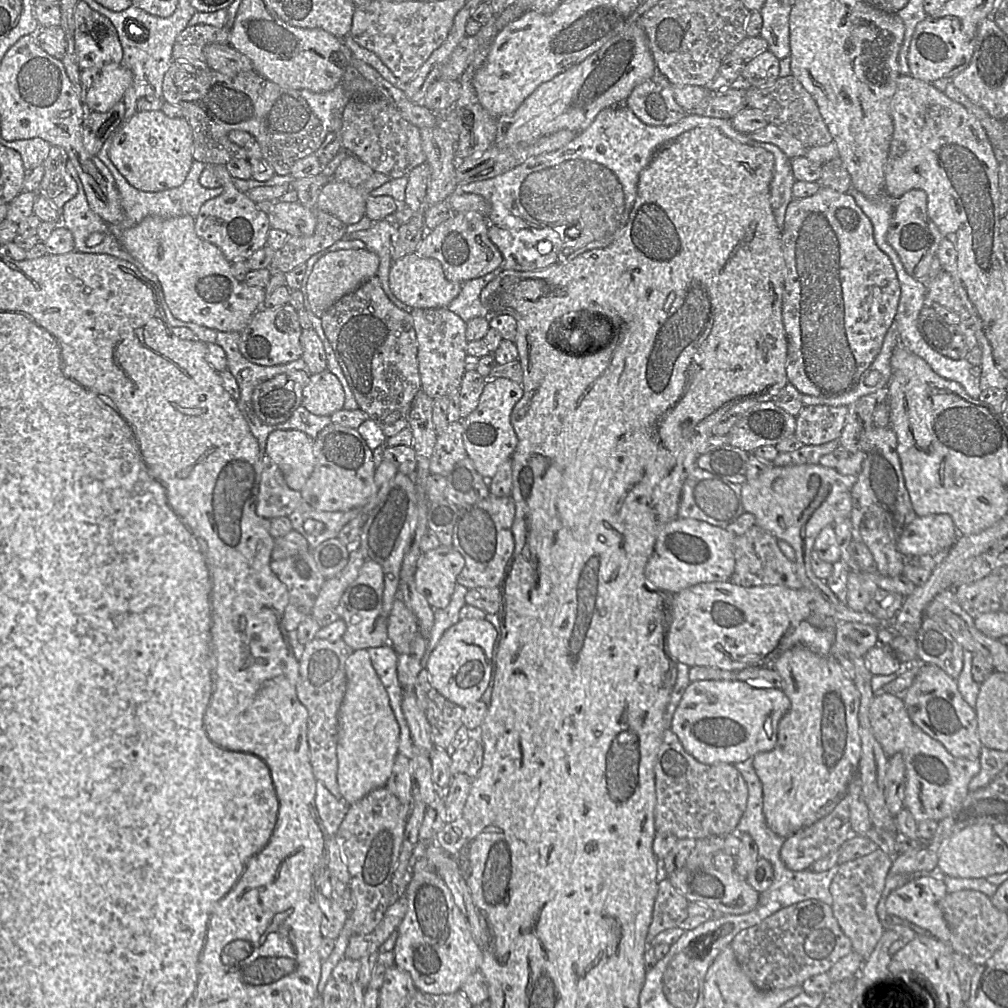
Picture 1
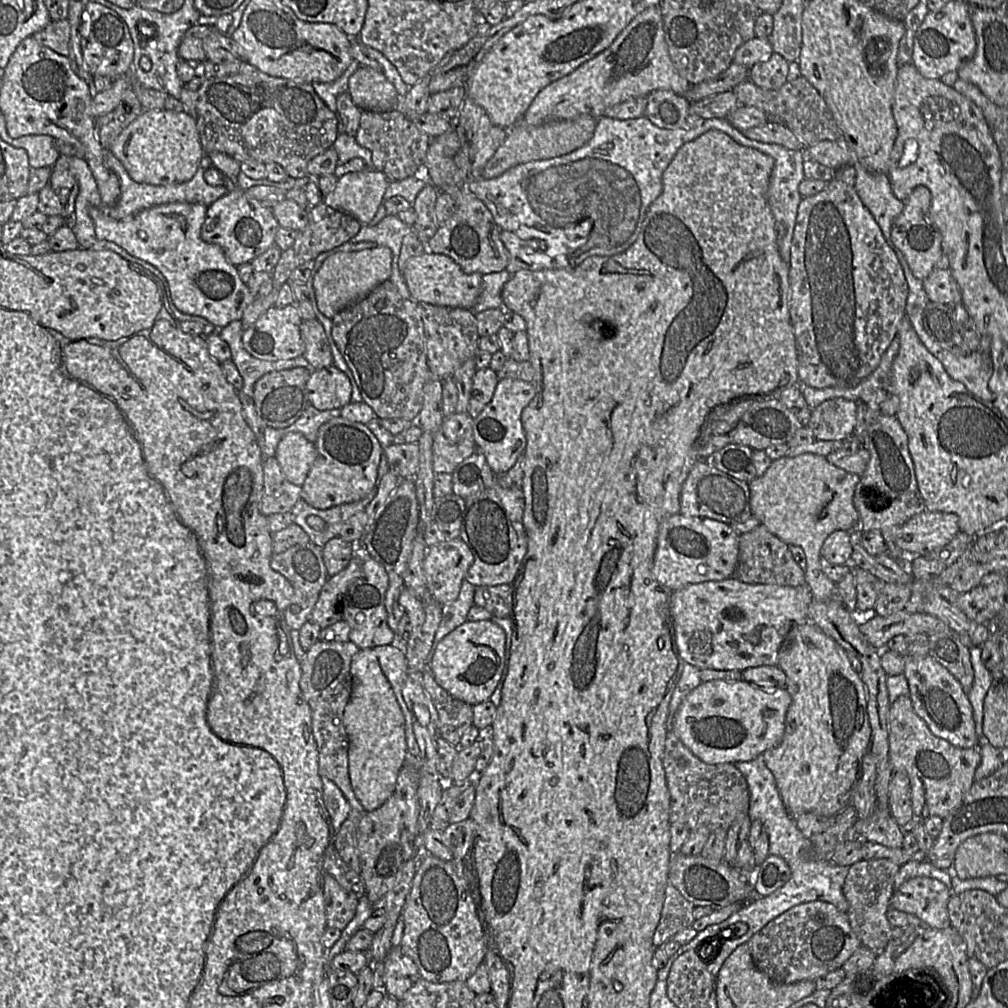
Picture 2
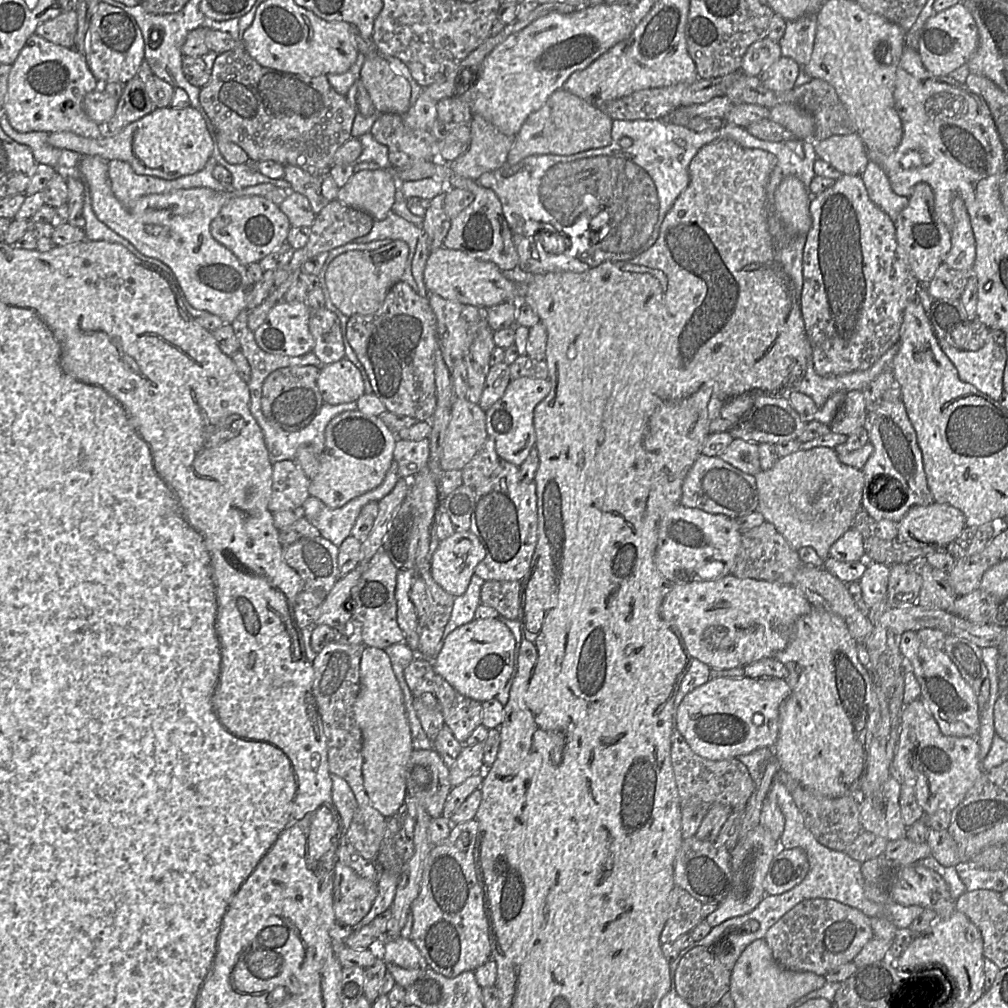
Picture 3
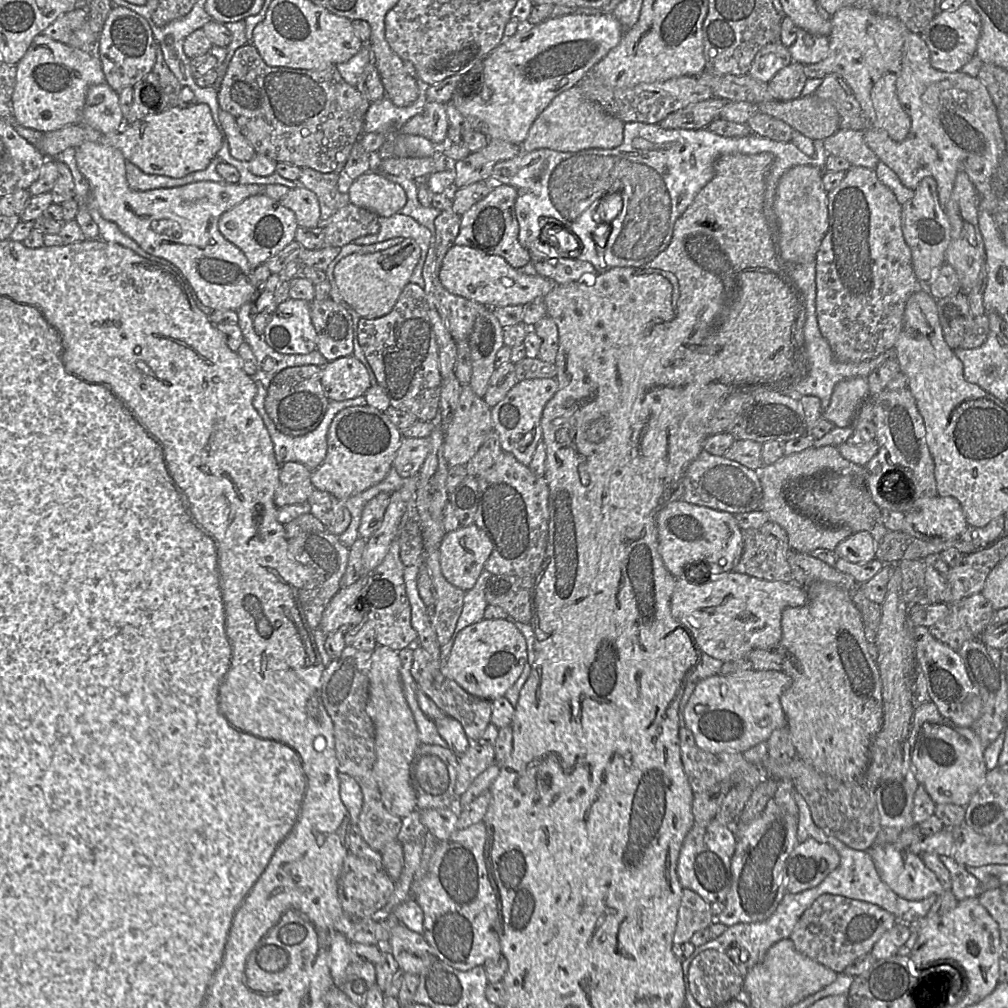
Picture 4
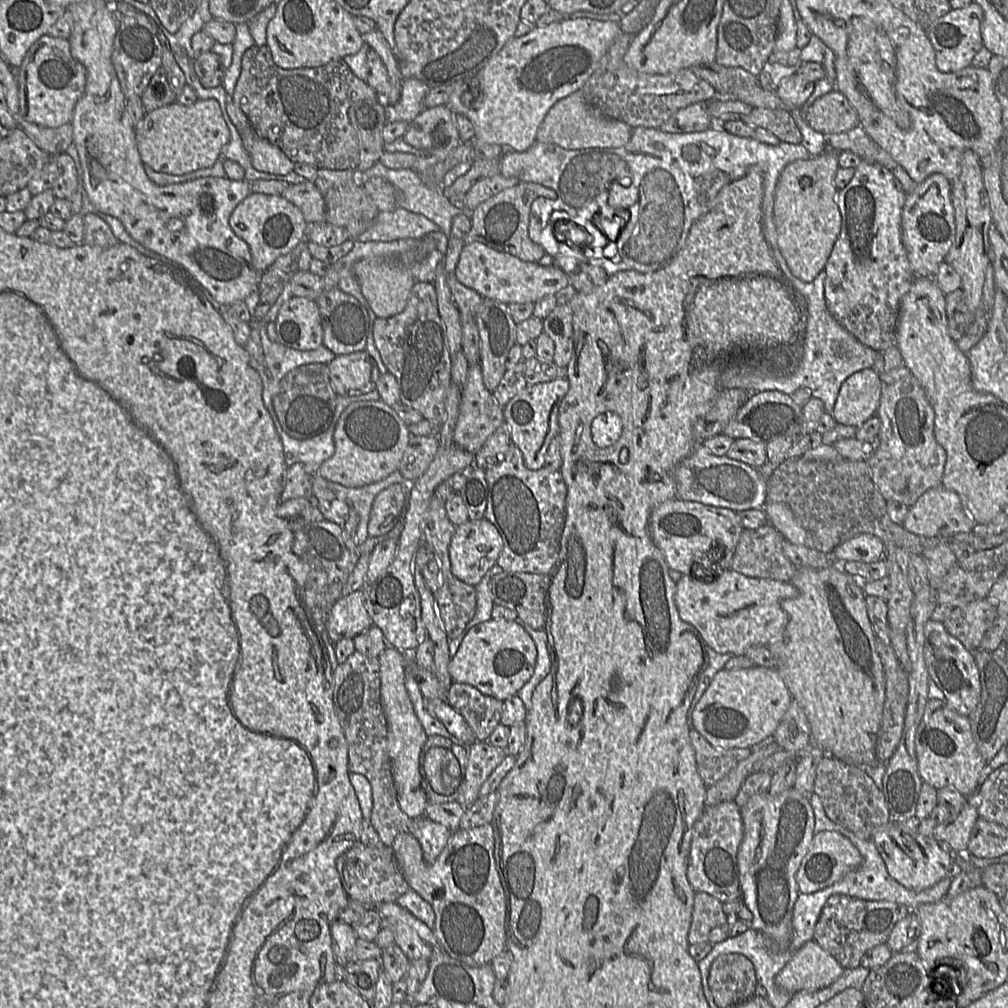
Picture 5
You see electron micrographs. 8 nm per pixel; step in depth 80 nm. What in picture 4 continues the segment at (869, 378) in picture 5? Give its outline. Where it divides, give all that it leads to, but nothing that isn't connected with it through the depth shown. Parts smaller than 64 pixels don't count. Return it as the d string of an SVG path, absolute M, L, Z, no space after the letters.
M855 377L836 385L822 417L834 427L852 427L861 405L869 398L868 379Z

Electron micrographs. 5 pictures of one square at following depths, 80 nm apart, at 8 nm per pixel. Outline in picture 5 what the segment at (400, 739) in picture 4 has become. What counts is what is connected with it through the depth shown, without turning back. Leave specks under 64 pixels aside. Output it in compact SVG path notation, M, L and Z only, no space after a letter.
M388 646L378 657L380 665L381 704L388 724L388 750L392 774L397 790L397 799L402 811L410 818L422 816L428 806L425 791L421 786L420 756L428 739L421 722L415 714L405 686L406 660L400 651Z

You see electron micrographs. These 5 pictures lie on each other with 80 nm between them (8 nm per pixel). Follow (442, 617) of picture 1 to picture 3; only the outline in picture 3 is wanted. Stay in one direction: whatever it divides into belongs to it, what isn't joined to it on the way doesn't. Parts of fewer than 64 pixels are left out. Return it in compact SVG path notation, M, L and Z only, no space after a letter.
M473 575L464 594L455 597L450 619L443 632L443 640L436 646L436 654L441 649L444 639L451 632L475 619L475 611L481 605L480 591L484 582L480 577Z

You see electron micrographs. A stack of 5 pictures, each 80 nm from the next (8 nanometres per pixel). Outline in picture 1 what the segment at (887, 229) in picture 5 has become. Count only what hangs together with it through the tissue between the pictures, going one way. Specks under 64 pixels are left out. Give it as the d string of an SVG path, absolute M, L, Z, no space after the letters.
M821 188L816 194L803 199L793 199L785 214L781 230L781 246L785 261L785 283L782 318L788 341L786 373L790 384L801 394L817 397L835 397L851 391L858 385L862 374L879 354L885 335L895 320L901 294L900 283L890 258L876 244L870 219L857 205L850 193L840 193Z

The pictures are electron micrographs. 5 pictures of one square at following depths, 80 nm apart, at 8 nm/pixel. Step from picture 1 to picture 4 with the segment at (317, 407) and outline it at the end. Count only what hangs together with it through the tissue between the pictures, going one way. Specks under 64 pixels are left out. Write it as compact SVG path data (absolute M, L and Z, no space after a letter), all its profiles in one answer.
M353 354L324 365L321 383L330 401L343 401L363 396L372 386L368 367Z

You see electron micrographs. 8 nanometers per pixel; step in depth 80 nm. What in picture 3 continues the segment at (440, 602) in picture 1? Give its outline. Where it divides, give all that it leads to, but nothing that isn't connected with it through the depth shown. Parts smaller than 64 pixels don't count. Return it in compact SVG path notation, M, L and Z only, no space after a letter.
M470 530L454 532L439 541L430 562L431 575L446 592L459 597L485 554L484 546Z

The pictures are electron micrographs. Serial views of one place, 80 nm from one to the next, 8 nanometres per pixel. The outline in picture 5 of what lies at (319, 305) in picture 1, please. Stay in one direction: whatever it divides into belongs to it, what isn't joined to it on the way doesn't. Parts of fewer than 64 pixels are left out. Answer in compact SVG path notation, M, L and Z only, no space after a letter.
M437 231L419 240L407 252L398 252L393 253L392 256L378 256L355 262L352 265L353 273L360 284L364 299L376 317L389 318L401 313L407 305L411 289L415 284L411 266L421 261L435 249L445 255L447 247L447 236L442 231Z

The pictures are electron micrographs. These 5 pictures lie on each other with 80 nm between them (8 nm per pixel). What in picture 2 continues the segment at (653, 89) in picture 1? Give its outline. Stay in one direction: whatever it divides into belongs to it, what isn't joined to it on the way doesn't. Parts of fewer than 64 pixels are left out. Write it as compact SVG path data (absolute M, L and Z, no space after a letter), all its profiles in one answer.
M656 90L647 96L644 117L665 129L692 129L701 125L704 118L690 111L690 103L670 90Z

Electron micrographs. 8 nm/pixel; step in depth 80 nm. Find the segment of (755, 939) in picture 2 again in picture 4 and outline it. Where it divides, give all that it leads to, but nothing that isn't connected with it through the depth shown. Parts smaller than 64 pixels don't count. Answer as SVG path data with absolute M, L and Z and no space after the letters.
M824 894L803 913L789 939L798 952L839 974L858 957L870 953L875 943L897 922L894 914L875 904Z

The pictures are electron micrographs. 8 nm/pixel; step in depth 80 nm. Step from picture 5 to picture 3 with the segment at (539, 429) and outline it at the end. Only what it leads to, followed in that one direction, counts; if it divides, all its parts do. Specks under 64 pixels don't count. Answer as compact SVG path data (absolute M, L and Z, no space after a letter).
M519 378L511 380L503 396L486 411L486 431L495 443L495 450L502 461L519 467L535 445L536 434L533 425L535 407L549 394L547 379Z

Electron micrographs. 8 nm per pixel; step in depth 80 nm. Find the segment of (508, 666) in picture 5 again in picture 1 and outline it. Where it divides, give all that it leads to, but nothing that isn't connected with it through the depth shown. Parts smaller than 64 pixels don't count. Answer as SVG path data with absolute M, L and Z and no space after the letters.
M460 619L443 633L424 666L431 686L463 708L481 700L493 679L498 638L498 630L486 619Z

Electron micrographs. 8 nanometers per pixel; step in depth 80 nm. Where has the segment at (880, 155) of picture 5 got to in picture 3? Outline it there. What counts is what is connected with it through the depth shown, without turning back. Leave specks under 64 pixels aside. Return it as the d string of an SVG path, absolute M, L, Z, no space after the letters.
M855 132L833 135L815 142L818 159L824 160L841 174L862 174L870 159L861 137Z

